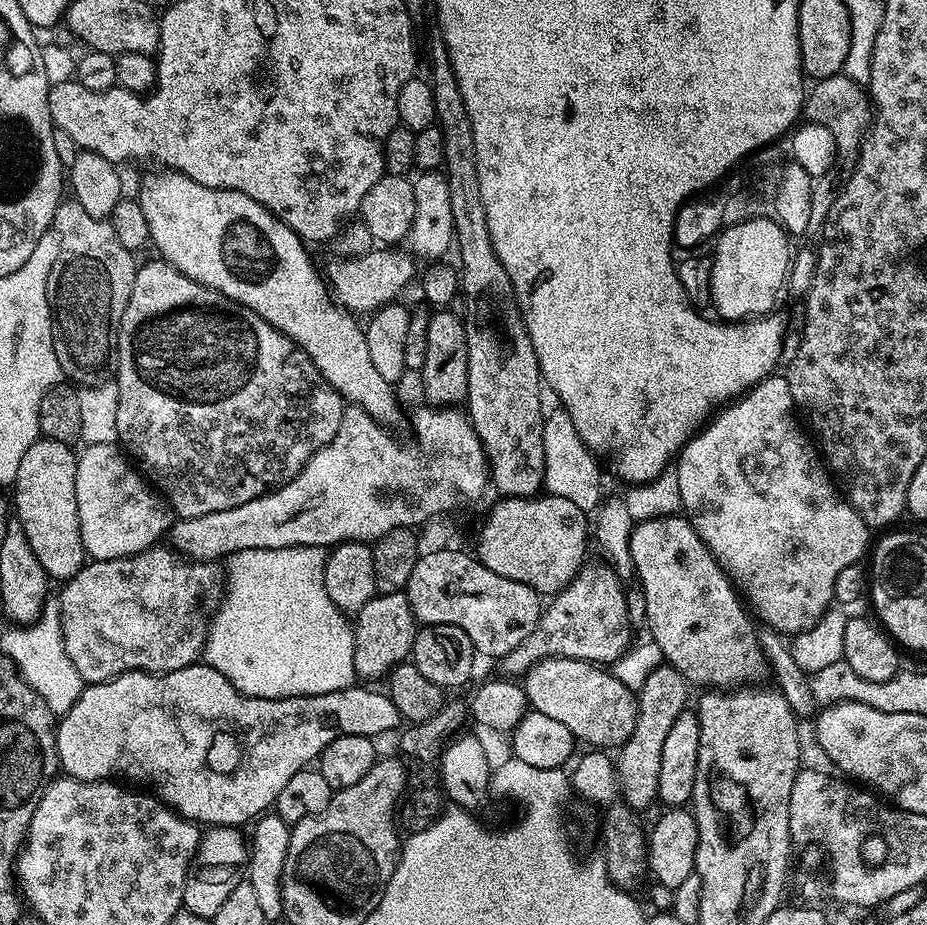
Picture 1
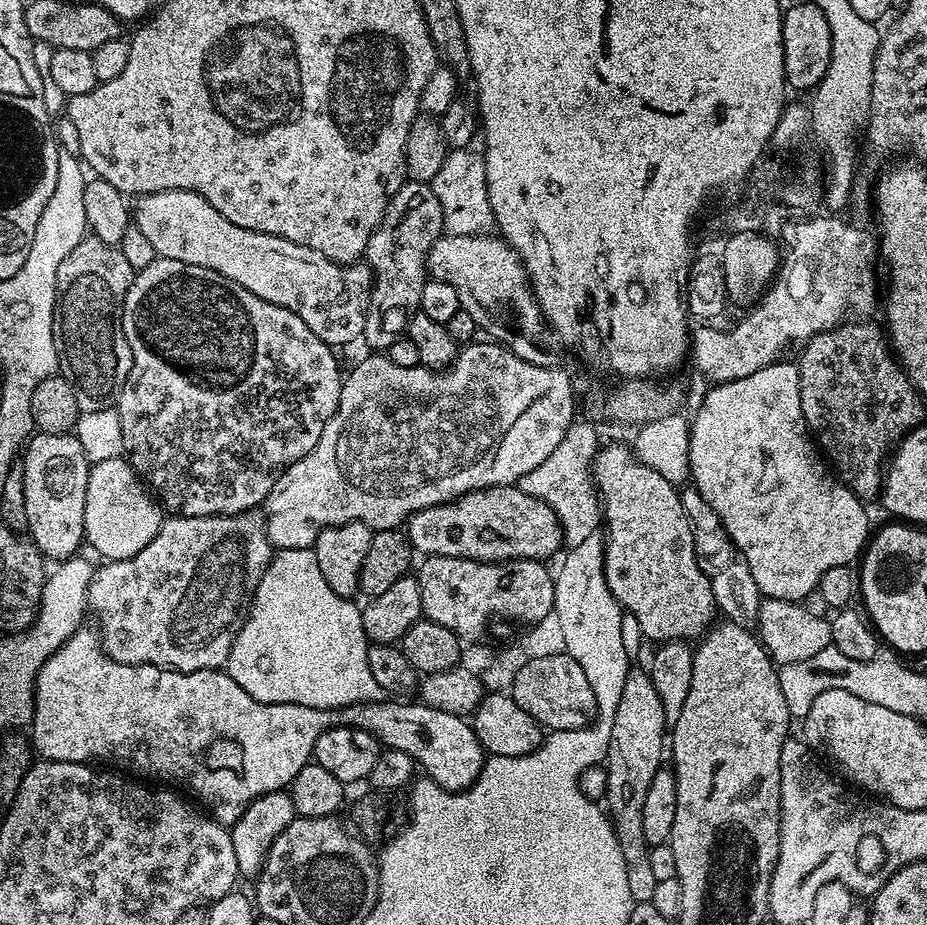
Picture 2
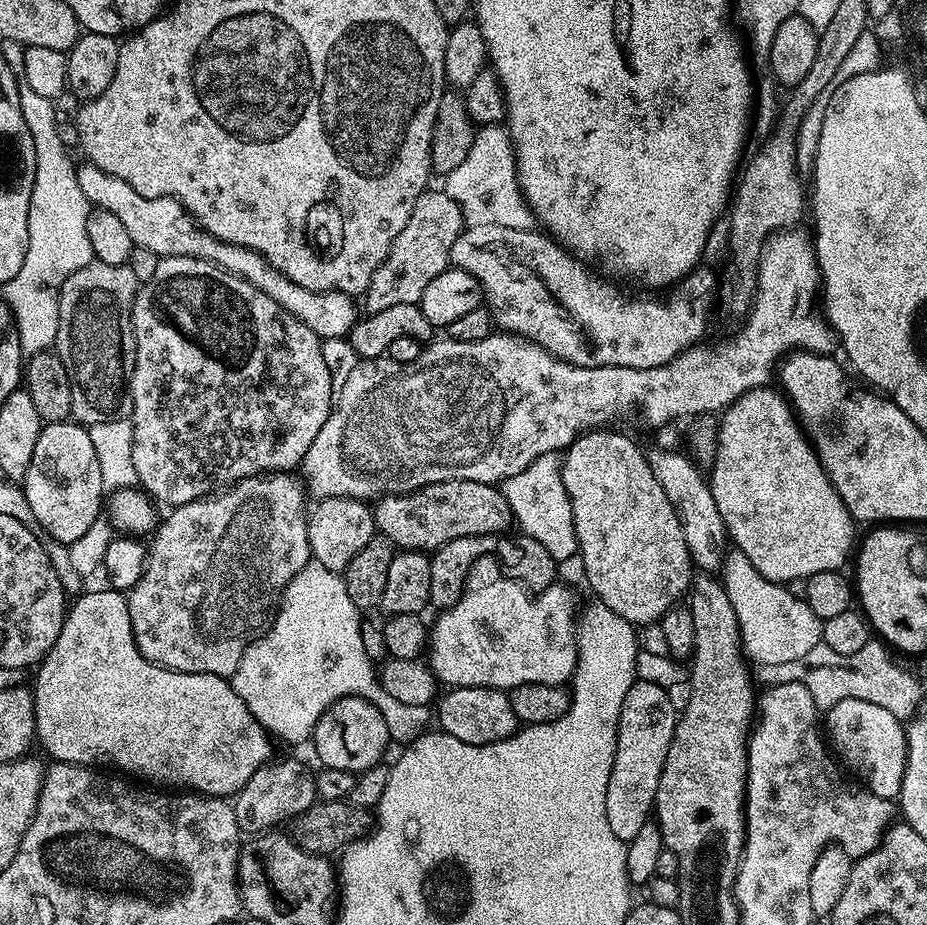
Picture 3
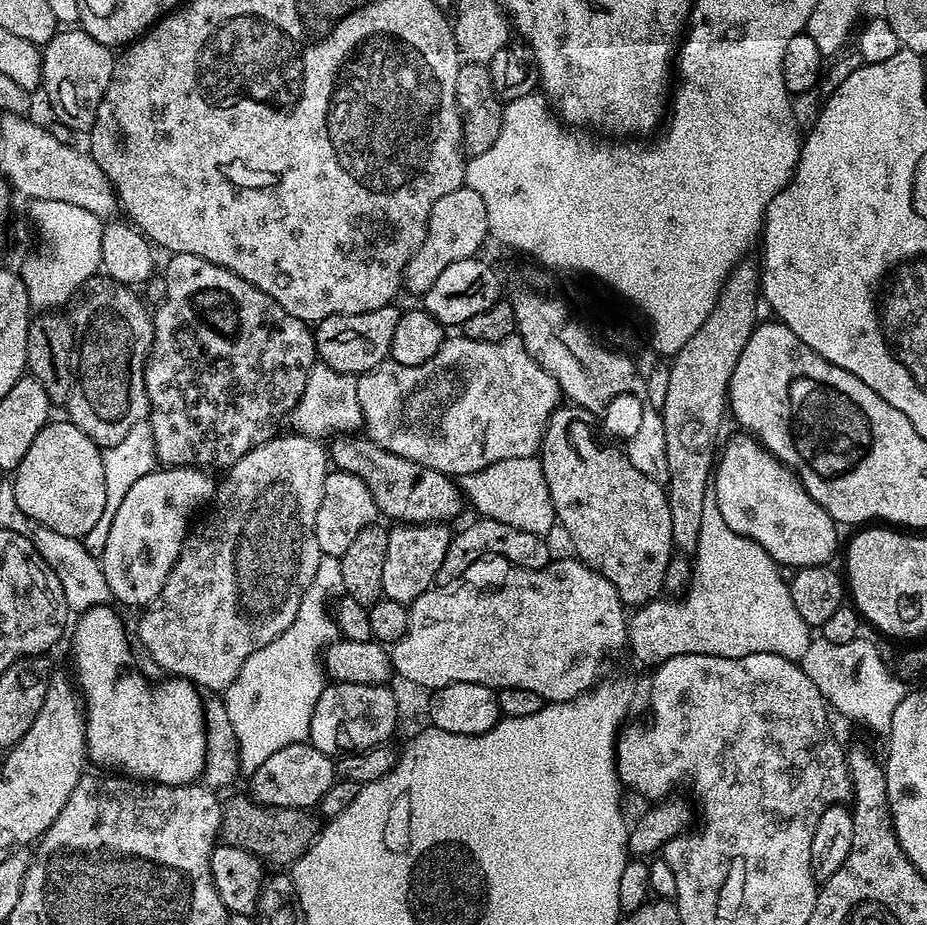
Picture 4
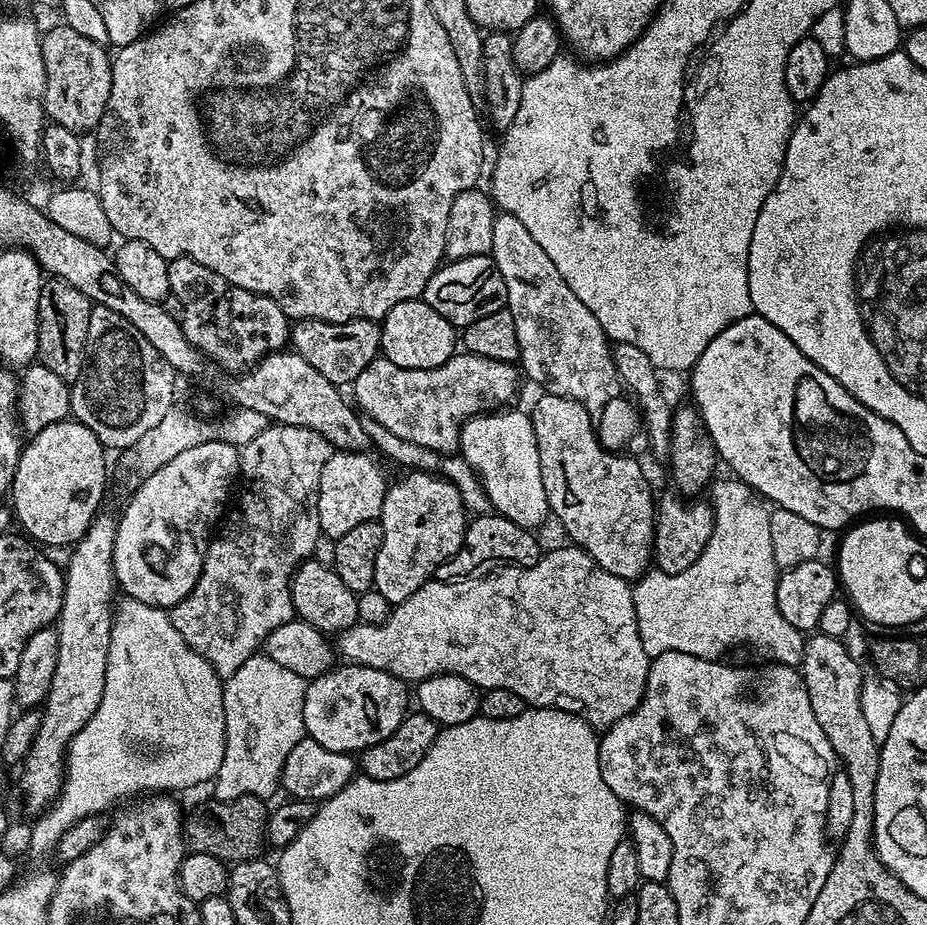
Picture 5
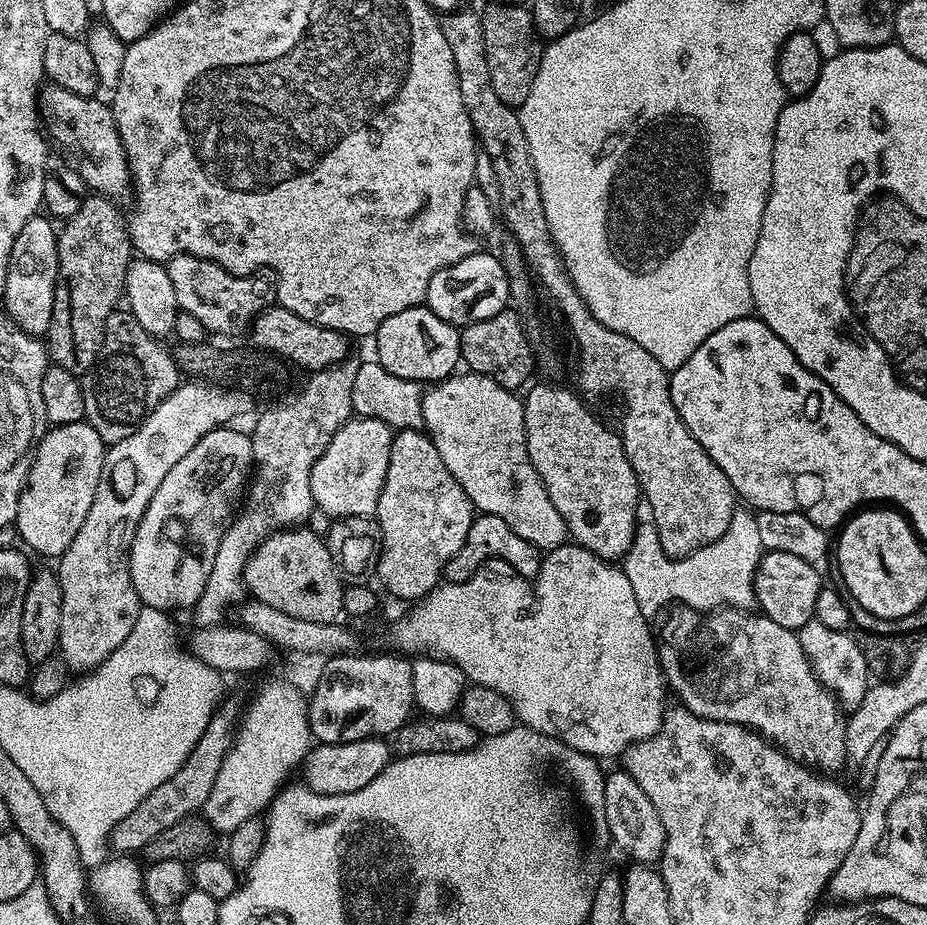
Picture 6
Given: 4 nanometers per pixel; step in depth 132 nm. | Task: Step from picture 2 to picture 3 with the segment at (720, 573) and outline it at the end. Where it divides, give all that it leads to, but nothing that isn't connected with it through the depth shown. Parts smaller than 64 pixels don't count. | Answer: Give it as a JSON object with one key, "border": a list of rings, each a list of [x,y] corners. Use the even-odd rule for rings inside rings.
{"border":[[[651,447],[647,451],[648,464],[654,471],[654,478],[662,485],[662,490],[670,504],[678,514],[678,520],[683,526],[683,537],[693,565],[703,572],[715,573],[721,569],[726,555],[727,532],[718,506],[714,503],[713,492],[709,481],[702,478],[696,465],[688,456],[680,454],[675,449]],[[652,448],[652,450],[651,450]],[[694,464],[694,465],[693,465]]]}

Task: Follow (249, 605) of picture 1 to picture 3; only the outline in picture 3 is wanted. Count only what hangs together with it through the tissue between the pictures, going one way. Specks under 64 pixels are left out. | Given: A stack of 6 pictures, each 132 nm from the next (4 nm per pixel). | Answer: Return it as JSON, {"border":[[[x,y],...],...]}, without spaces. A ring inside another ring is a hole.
{"border":[[[311,559],[286,586],[274,619],[268,625],[264,635],[252,641],[252,645],[242,654],[242,662],[238,662],[238,670],[230,678],[232,688],[242,698],[254,716],[277,741],[285,740],[288,744],[300,744],[311,741],[312,732],[316,728],[318,718],[334,702],[347,696],[357,696],[368,700],[386,718],[389,737],[400,746],[407,746],[429,731],[427,707],[415,708],[406,706],[406,702],[398,702],[398,698],[390,698],[380,685],[374,661],[366,654],[366,646],[362,646],[362,630],[360,621],[361,609],[350,602],[350,594],[346,594],[346,582],[338,572],[326,570],[326,566]]]}

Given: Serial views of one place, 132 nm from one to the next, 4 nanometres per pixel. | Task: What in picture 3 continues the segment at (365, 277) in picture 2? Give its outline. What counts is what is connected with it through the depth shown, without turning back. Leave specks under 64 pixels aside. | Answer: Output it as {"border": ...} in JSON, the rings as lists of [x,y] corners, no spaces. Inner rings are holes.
{"border":[[[84,162],[76,169],[76,181],[82,190],[82,194],[88,199],[92,208],[110,210],[122,226],[126,226],[126,234],[130,234],[133,245],[138,248],[145,248],[153,251],[154,254],[163,258],[165,256],[189,256],[205,260],[211,264],[217,264],[227,272],[233,272],[246,282],[250,282],[262,294],[274,298],[278,306],[282,306],[290,314],[294,314],[314,334],[319,336],[321,341],[328,340],[343,341],[356,325],[358,313],[356,313],[357,301],[348,296],[345,292],[315,292],[306,290],[294,282],[290,282],[278,270],[274,270],[254,250],[243,248],[237,244],[227,244],[218,238],[214,238],[203,228],[197,226],[184,211],[184,205],[171,196],[159,196],[158,198],[146,198],[134,190],[134,186],[122,182],[122,178],[114,178],[106,174],[98,166],[91,162]]]}

